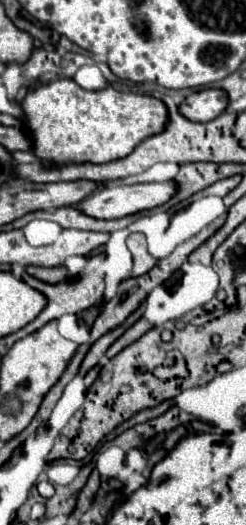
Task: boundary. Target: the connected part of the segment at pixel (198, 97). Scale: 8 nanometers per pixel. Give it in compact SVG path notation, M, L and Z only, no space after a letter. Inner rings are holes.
M207 88L207 90L189 94L179 104L179 112L191 122L209 122L209 120L217 118L227 108L227 104L229 104L229 100L223 90Z

